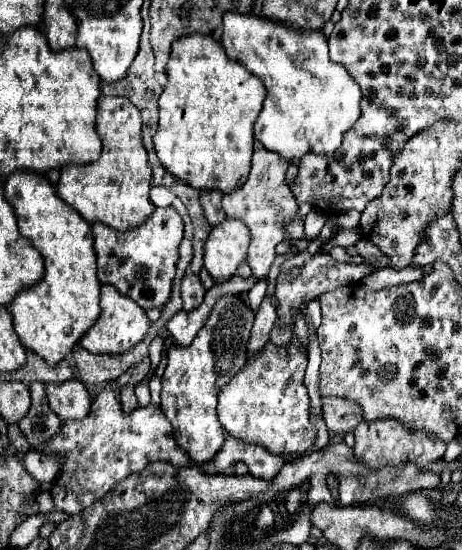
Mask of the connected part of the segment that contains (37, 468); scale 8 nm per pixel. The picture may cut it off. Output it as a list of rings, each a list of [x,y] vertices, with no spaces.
[[[28,451],[24,455],[20,455],[20,461],[24,465],[24,469],[36,479],[36,481],[44,481],[50,483],[56,479],[58,475],[58,467],[60,467],[60,459],[58,457],[46,457],[38,451]]]

